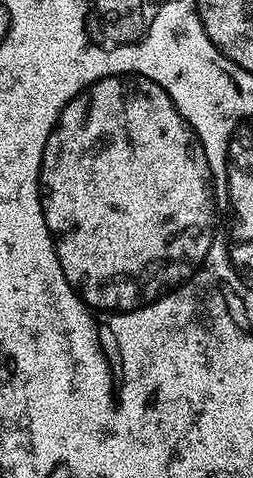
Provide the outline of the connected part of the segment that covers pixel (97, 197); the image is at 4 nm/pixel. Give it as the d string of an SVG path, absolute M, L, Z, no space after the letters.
M138 75L103 77L78 93L61 111L55 128L45 143L43 162L39 168L39 196L43 203L45 223L55 240L57 259L65 279L74 287L80 299L95 311L134 311L142 305L152 305L158 297L179 288L195 276L195 270L208 260L212 245L216 244L215 225L203 214L203 177L205 181L205 158L199 137L190 127L175 129L177 114L173 99L165 95L143 97L144 78Z

